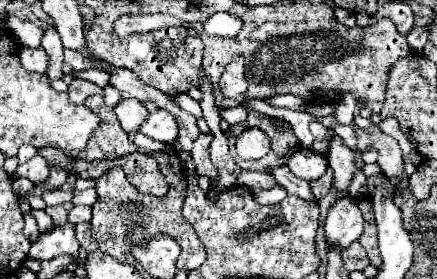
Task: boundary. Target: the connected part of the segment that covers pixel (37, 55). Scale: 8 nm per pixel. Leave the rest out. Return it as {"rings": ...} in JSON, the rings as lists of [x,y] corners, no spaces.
{"rings":[[[22,46],[20,52],[18,52],[18,58],[20,58],[20,64],[28,72],[40,72],[40,74],[44,74],[46,68],[48,68],[48,56],[46,56],[46,52],[42,48]]]}

